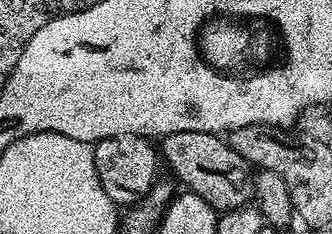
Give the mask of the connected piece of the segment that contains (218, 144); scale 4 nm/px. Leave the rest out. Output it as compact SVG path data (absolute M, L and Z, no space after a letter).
M173 133L162 143L161 159L166 170L168 167L184 183L182 186L186 190L201 197L201 201L207 201L217 213L238 211L252 202L253 183L249 178L249 165L229 146L226 138L213 133Z

